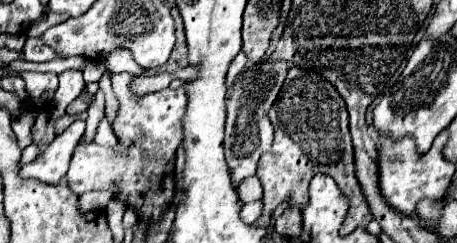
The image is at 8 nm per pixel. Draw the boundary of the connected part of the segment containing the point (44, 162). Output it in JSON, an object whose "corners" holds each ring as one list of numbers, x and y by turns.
{"corners":[[75,120,63,134,59,134,51,146,45,150,43,156,39,156,35,162,21,168,19,176,43,180,45,184,59,184,59,180,67,174,71,154,81,140,85,132,85,122]]}

